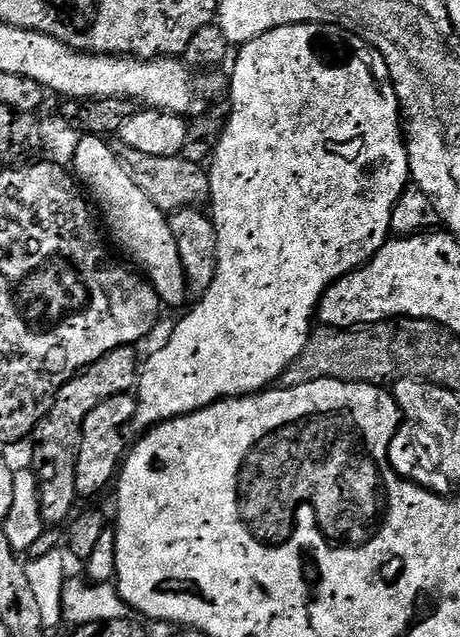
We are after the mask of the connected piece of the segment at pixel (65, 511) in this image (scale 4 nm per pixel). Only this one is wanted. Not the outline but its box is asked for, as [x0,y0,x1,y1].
[30,345,142,526]

